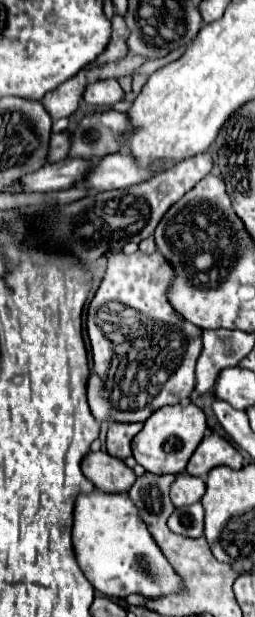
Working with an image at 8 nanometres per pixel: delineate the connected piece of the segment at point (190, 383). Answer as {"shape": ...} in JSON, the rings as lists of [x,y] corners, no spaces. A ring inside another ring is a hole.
{"shape":[[[123,251],[109,257],[109,267],[87,311],[87,335],[93,349],[93,373],[87,385],[87,397],[91,413],[97,421],[121,421],[143,423],[151,413],[165,405],[175,405],[187,399],[195,389],[195,363],[201,355],[201,329],[185,321],[169,303],[167,291],[173,283],[173,267],[161,257],[161,253],[145,255],[135,251],[125,255]],[[113,333],[121,333],[121,339],[111,339]]]}

